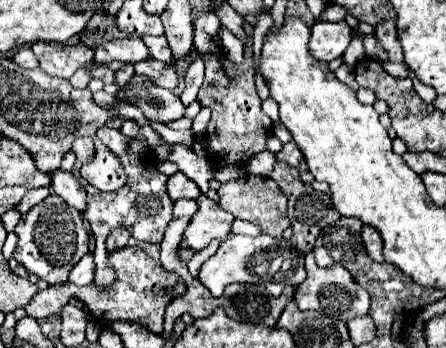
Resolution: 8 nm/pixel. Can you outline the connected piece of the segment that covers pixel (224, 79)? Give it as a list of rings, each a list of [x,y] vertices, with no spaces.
[[[252,43],[244,45],[246,63],[234,65],[224,53],[216,51],[206,59],[206,77],[198,93],[198,101],[202,107],[212,109],[212,119],[208,125],[206,139],[210,143],[212,155],[220,165],[236,165],[236,157],[252,157],[266,149],[268,131],[272,121],[260,109],[260,97],[254,85],[254,65],[252,65]]]

